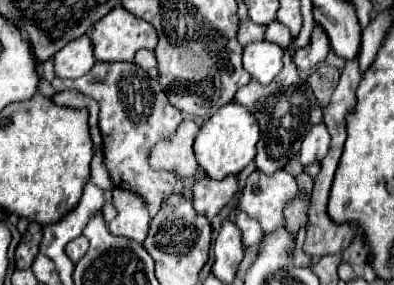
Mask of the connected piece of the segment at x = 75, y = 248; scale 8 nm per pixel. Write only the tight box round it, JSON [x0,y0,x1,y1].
[65,237,89,263]

